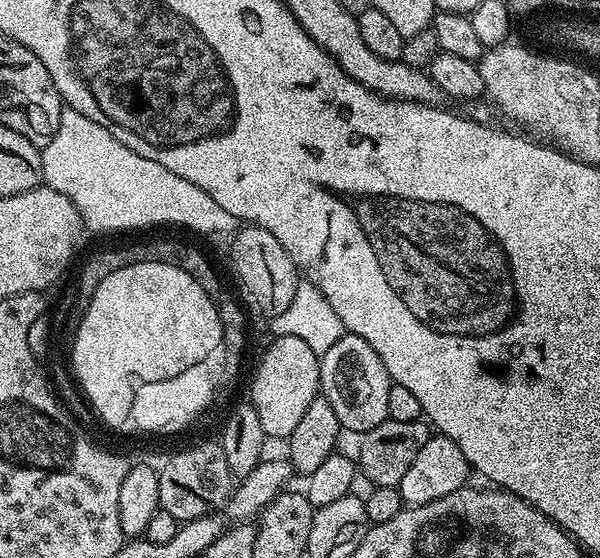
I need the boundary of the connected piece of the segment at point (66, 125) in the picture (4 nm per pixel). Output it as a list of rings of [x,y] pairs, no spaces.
[[[61,110],[58,133],[42,148],[43,182],[58,193],[70,197],[80,211],[83,226],[92,231],[128,231],[131,227],[152,227],[155,223],[177,223],[180,227],[189,227],[192,231],[201,231],[204,235],[216,235],[219,231],[235,232],[238,221],[210,193],[198,189],[190,181],[170,173],[158,161],[150,161],[134,153],[122,141],[118,141],[102,125],[90,121],[84,111]]]

